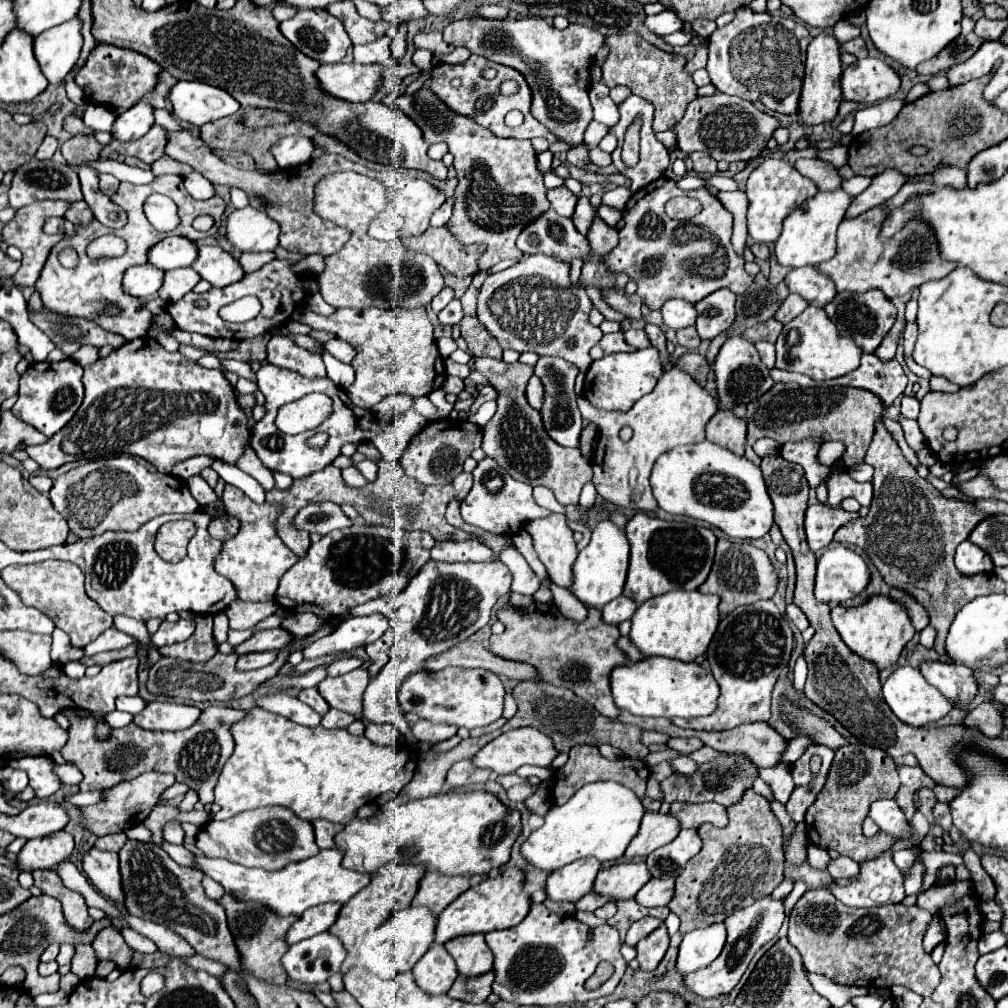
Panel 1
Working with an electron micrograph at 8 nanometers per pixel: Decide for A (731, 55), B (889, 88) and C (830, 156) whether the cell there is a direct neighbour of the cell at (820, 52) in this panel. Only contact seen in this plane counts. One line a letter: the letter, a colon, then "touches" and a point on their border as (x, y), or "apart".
A: touches (804, 75)
B: touches (840, 84)
C: apart

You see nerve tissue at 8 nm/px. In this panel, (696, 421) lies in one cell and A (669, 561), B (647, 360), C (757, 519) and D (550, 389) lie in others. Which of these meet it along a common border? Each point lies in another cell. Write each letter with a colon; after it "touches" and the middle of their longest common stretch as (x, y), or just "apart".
A: touches (645, 511)
B: touches (618, 410)
C: touches (667, 451)
D: touches (578, 409)

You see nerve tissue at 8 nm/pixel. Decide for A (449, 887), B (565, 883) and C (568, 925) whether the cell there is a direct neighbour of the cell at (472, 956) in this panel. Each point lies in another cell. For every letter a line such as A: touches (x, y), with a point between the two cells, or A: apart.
A: apart
B: apart
C: touches (490, 951)

